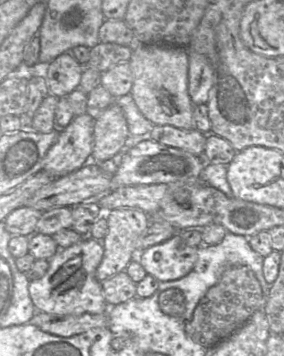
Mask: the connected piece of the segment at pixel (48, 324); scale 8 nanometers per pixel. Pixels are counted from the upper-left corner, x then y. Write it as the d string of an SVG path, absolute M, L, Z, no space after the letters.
M36 312L29 321L49 334L72 337L90 329L108 327L108 312L100 314L58 315Z

